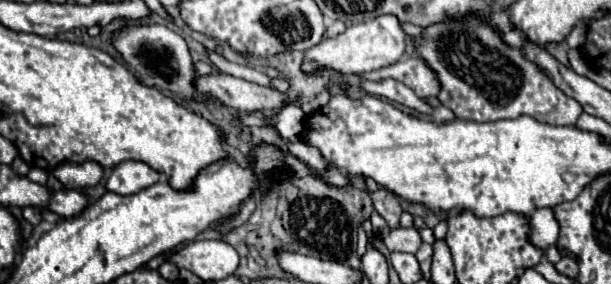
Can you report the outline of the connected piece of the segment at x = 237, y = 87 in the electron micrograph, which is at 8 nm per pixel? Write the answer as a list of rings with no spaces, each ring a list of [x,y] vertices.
[[[222,72],[198,76],[196,90],[202,96],[220,100],[222,104],[226,104],[236,112],[260,112],[260,110],[282,108],[288,104],[288,96],[284,92],[258,86]]]

